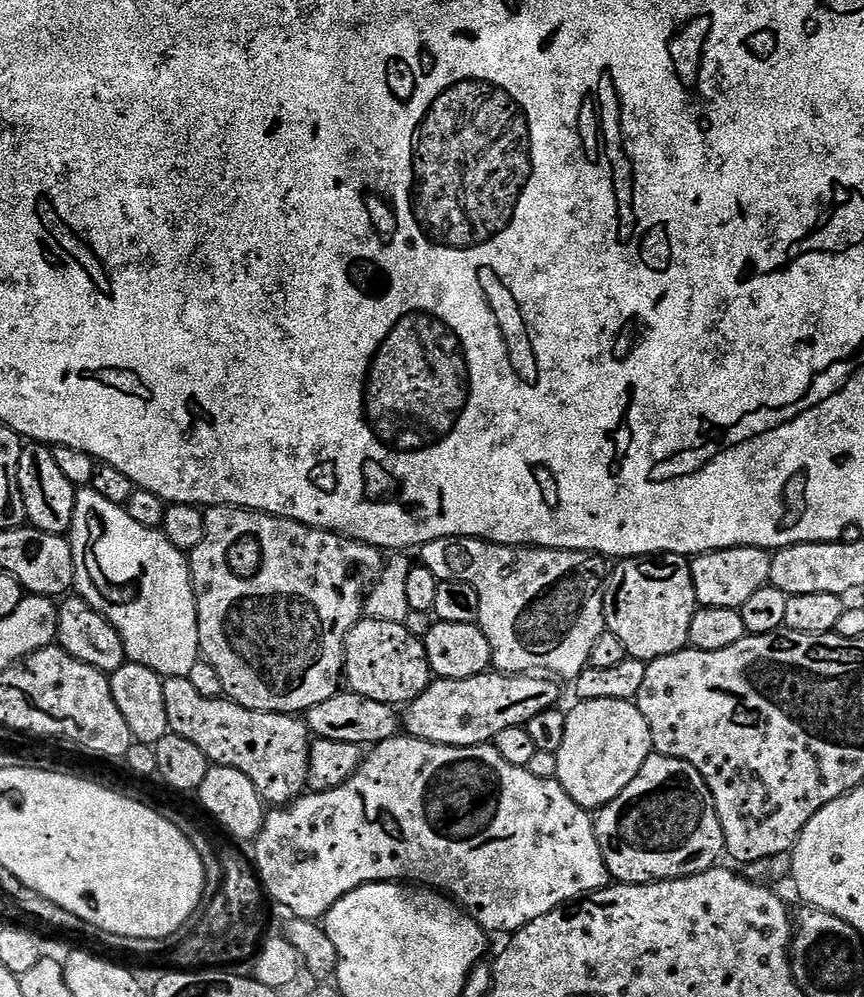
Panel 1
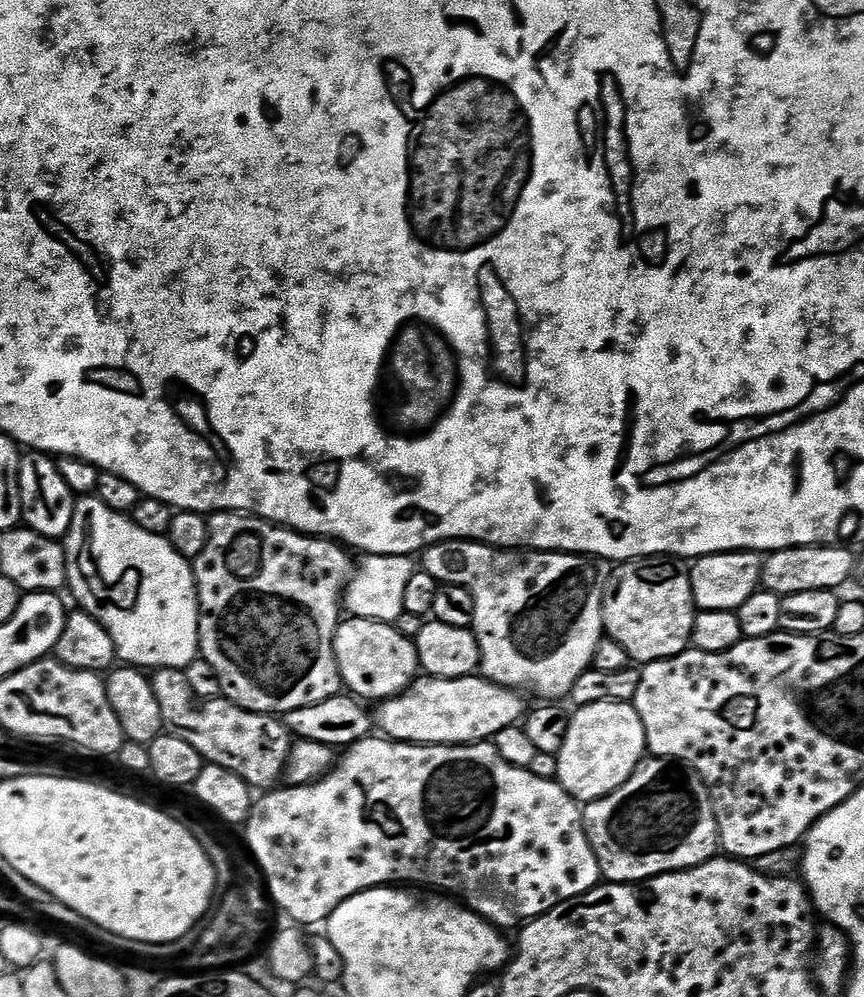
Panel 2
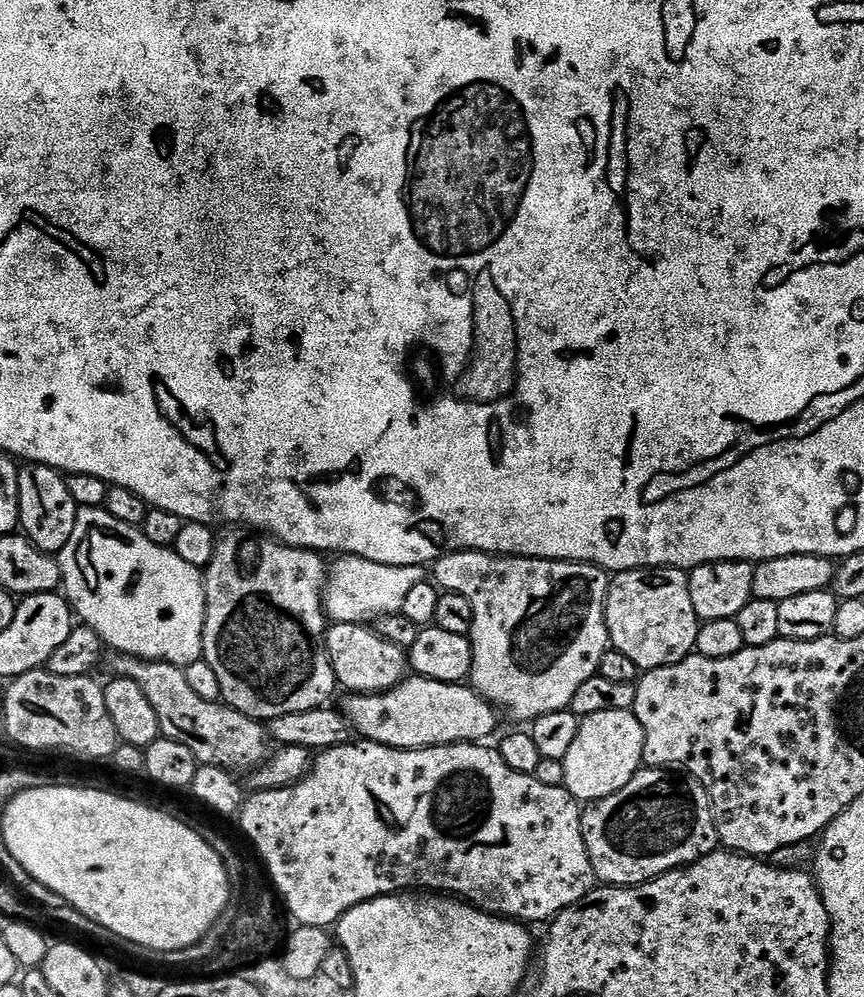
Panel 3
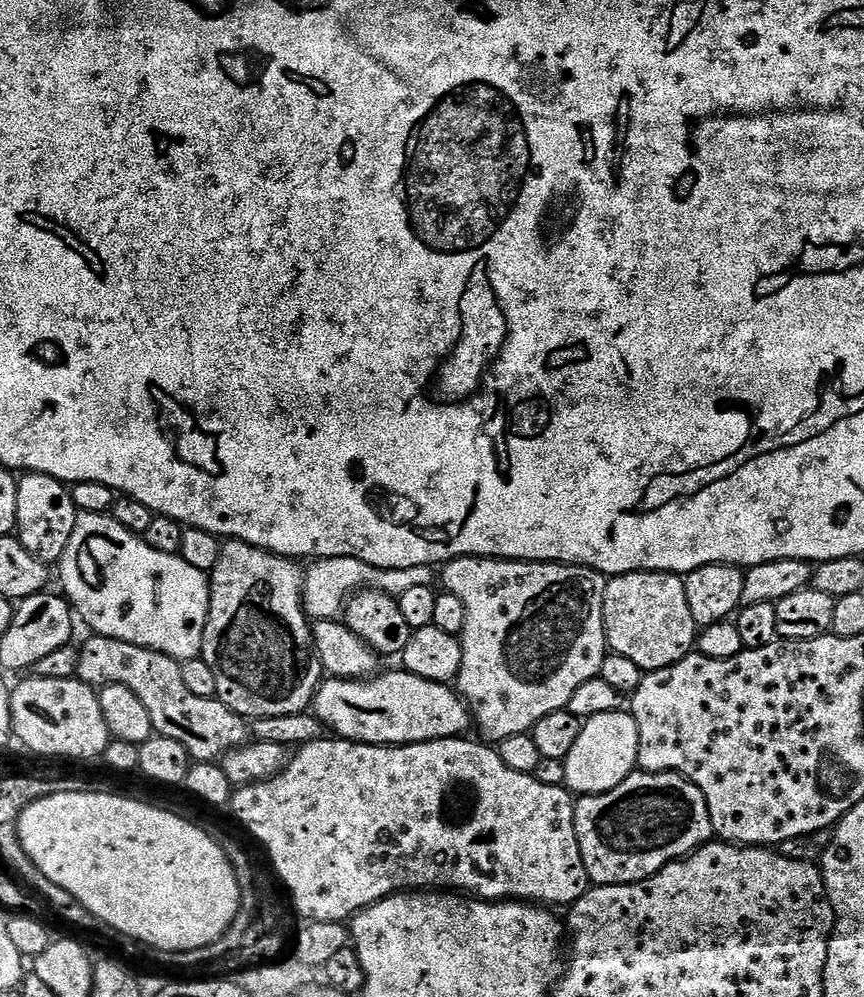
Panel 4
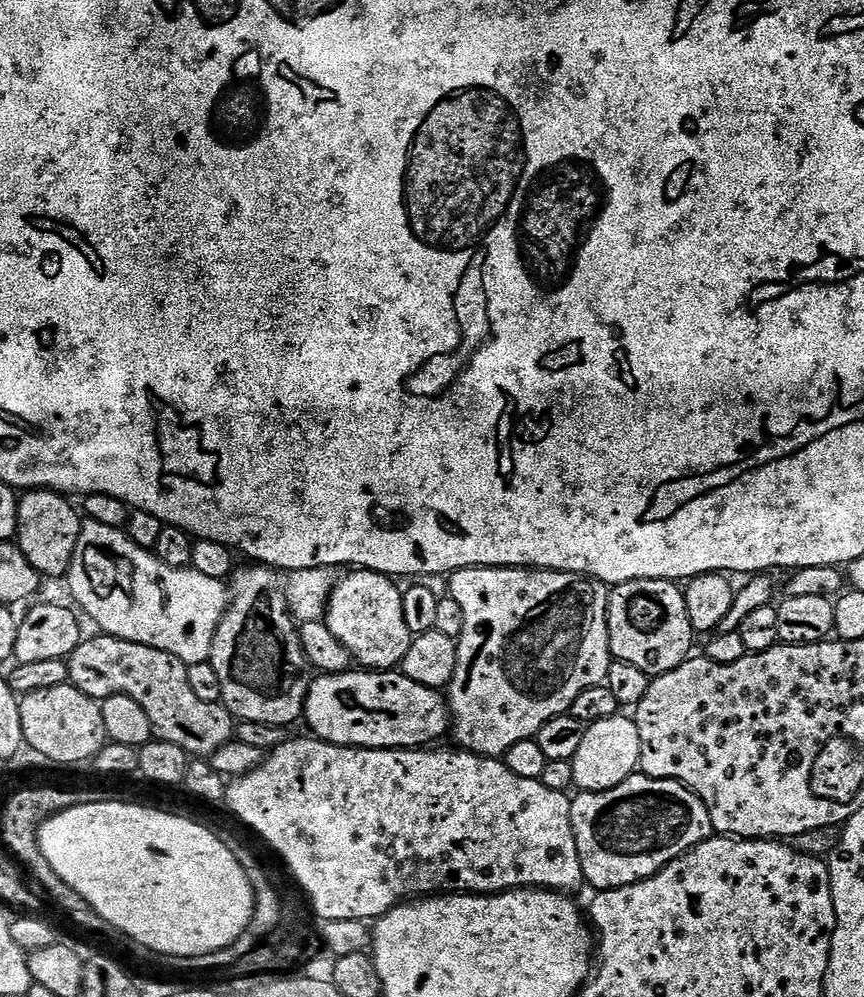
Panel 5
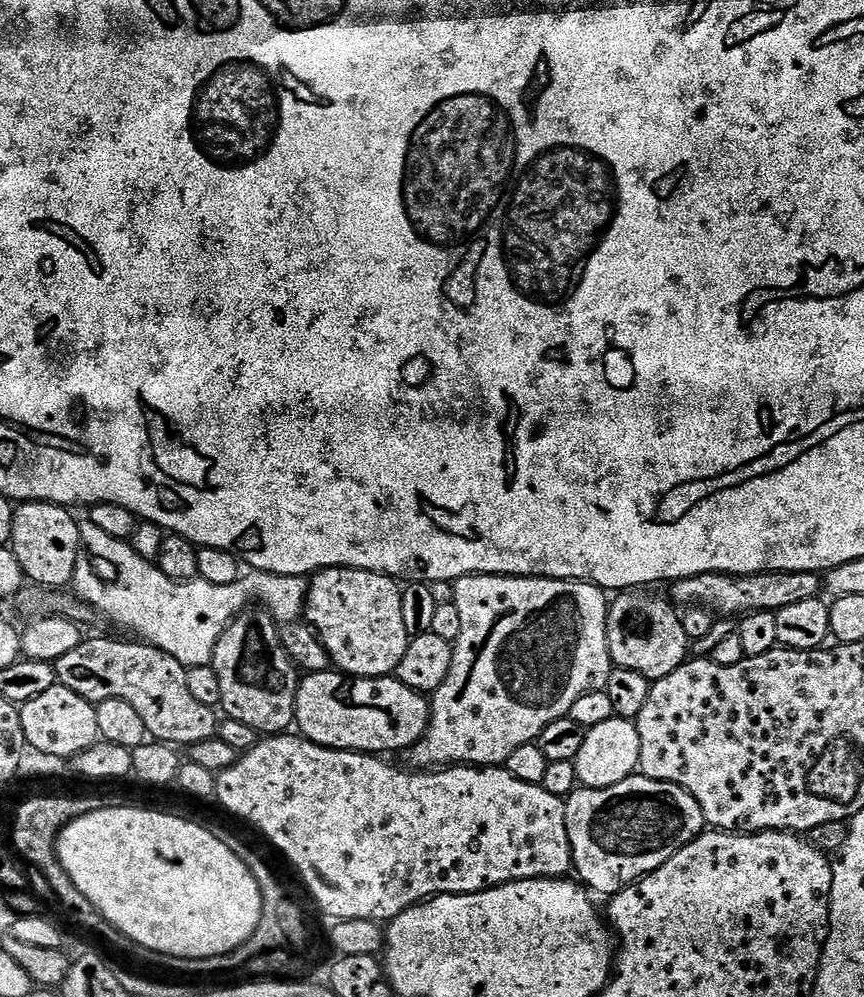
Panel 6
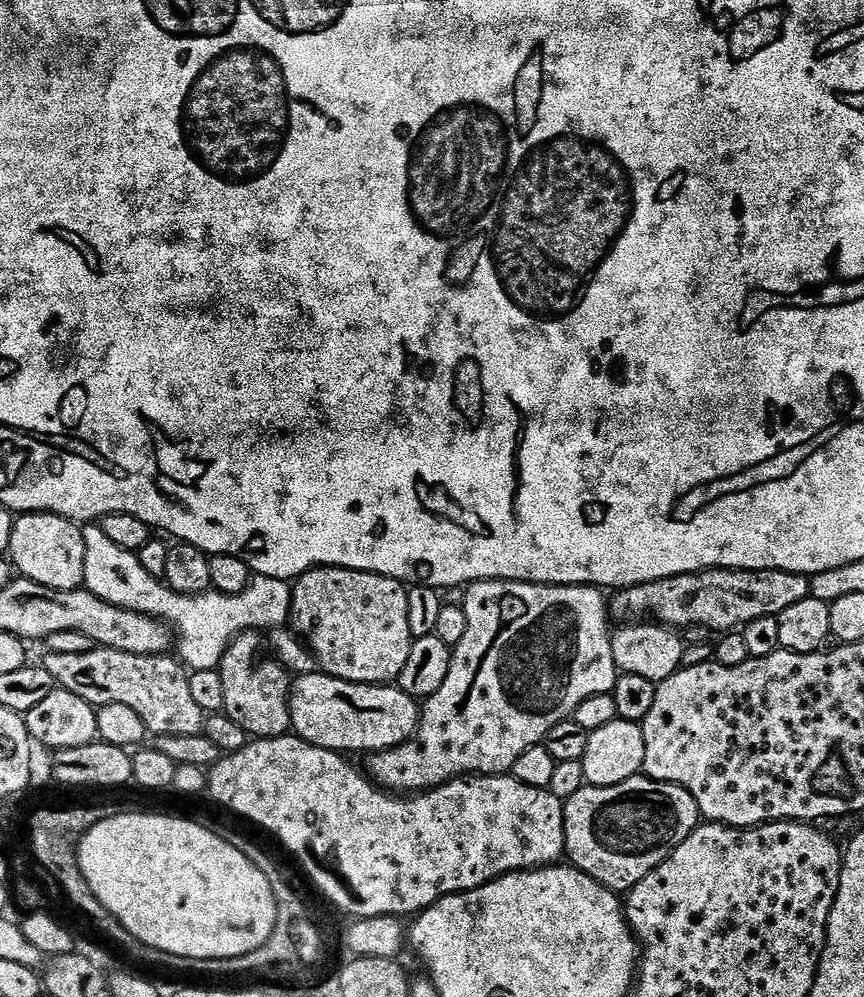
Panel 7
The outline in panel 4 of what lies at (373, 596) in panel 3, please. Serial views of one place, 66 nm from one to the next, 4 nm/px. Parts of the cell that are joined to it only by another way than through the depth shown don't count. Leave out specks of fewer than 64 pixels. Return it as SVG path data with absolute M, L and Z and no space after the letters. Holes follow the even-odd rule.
M349 556L317 560L307 565L304 574L304 610L313 621L334 620L343 613L348 601L361 590L379 590L398 598L414 586L432 586L437 580L435 567L375 568Z

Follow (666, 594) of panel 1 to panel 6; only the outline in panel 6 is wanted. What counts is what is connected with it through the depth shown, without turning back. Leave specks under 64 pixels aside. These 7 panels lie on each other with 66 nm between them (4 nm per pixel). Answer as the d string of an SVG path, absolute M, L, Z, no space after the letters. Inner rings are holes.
M621 591L617 595L620 597L613 599L608 606L606 638L615 667L634 670L655 682L678 670L678 666L689 659L690 641L677 605L671 599L663 600L652 592L655 591Z

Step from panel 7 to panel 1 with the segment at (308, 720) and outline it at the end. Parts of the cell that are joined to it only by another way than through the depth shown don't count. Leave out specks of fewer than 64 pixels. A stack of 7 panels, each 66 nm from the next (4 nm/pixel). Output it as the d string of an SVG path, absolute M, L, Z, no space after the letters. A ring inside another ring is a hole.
M495 670L461 680L436 678L418 699L407 705L402 720L406 725L407 735L418 740L459 748L475 748L477 744L495 741L496 736L510 726L527 725L528 720L534 718L534 714L542 714L542 710L557 707L561 703L560 688L555 683L559 684L544 674L505 674Z

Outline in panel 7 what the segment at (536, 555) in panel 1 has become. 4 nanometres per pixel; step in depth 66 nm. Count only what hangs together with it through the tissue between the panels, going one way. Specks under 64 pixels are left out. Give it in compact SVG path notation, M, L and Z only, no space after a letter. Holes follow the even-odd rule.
M478 580L467 585L462 596L462 607L466 614L466 634L462 642L454 645L452 659L446 665L448 673L445 674L444 681L437 686L436 693L428 701L423 701L420 724L406 743L398 745L397 748L388 748L384 752L373 752L367 757L367 775L381 789L391 790L396 794L415 794L465 776L502 776L511 773L519 755L525 750L530 750L530 746L543 744L546 734L550 734L550 730L554 730L558 722L569 719L583 700L594 698L594 694L611 693L618 669L612 654L612 637L610 627L608 628L610 618L604 596L605 593L601 589L583 584L527 584L517 580Z

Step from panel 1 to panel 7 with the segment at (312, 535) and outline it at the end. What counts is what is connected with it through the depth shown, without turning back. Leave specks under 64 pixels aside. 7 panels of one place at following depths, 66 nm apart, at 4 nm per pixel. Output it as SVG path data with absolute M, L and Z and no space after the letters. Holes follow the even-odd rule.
M256 630L240 633L225 650L218 671L198 670L189 675L188 681L190 694L204 713L223 712L230 722L242 726L249 737L269 740L289 735L292 726L288 710L290 676L270 654L265 637L263 640L260 636L263 635Z

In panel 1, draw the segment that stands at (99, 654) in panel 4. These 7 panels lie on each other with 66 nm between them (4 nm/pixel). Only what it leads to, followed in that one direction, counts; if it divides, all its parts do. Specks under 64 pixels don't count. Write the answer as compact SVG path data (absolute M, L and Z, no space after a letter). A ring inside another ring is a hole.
M186 676L167 677L164 693L169 733L194 742L213 765L242 770L254 782L265 805L287 806L305 795L314 740L299 715L246 710L224 696L205 698Z

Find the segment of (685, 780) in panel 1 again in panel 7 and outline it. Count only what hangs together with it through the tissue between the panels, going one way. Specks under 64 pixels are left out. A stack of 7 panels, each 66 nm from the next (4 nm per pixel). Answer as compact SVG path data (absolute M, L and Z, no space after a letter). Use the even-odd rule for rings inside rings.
M641 774L630 777L626 782L618 782L618 786L606 786L605 788L583 786L572 797L564 801L564 851L567 859L572 859L569 860L571 867L580 869L581 872L585 872L587 876L594 878L600 884L605 884L608 888L627 890L638 882L642 882L642 878L646 878L646 874L653 872L667 856L671 856L673 850L686 838L690 838L690 834L695 828L699 828L701 823L702 817L698 810L698 802L694 802L694 798L686 789L677 784L667 784L661 780L653 780L651 776Z

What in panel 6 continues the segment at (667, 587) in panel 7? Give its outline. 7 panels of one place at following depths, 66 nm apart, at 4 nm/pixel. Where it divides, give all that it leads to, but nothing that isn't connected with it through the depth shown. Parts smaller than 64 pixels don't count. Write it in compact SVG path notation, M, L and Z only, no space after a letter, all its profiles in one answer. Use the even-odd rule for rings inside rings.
M762 572L759 576L730 576L709 574L691 576L689 580L677 580L671 585L673 601L684 606L703 606L713 613L735 617L735 612L774 612L798 602L810 602L822 592L822 580L815 572Z

